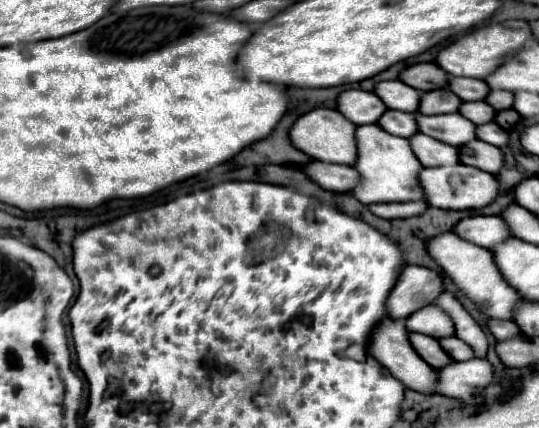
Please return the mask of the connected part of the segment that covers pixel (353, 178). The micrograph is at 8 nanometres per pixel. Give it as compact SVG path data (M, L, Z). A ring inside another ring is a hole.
M310 161L304 165L304 173L322 189L348 193L358 185L358 173L350 165L332 165L322 161Z

